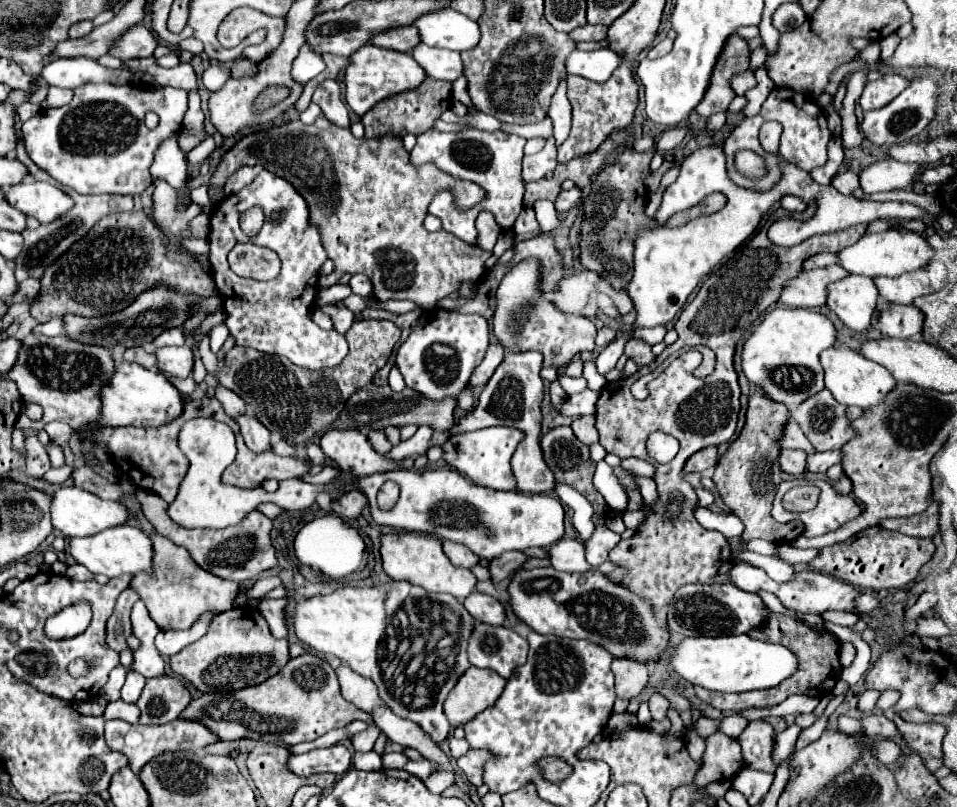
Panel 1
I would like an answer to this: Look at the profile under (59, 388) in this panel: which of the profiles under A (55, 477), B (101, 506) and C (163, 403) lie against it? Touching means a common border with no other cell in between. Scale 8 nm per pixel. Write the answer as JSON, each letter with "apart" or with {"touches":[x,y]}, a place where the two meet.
{"A":"apart","B":"apart","C":{"touches":[99,399]}}

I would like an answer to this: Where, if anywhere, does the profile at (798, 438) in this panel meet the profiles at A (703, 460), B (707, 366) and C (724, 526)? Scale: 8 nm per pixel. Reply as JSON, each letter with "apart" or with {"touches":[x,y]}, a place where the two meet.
{"A":"apart","B":"apart","C":"apart"}

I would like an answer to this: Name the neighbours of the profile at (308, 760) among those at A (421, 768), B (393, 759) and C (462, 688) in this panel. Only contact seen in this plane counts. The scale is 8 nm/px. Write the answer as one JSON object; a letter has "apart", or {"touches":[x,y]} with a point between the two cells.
{"A":"apart","B":"apart","C":"apart"}

